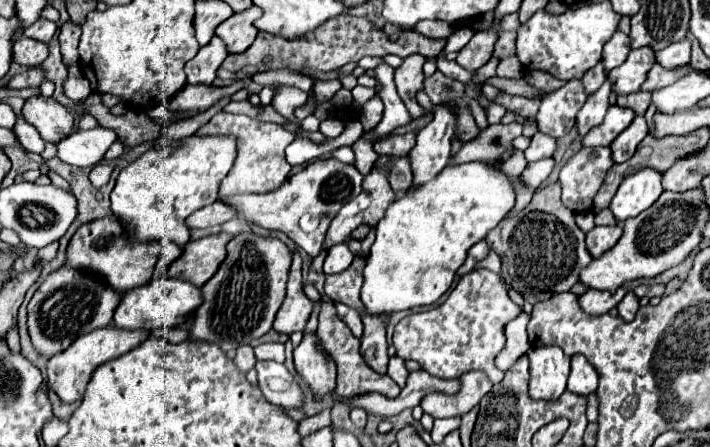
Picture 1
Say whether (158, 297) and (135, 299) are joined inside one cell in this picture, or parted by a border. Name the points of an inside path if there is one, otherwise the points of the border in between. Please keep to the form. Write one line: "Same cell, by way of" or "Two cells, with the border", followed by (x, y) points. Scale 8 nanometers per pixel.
Same cell, by way of (133, 297)

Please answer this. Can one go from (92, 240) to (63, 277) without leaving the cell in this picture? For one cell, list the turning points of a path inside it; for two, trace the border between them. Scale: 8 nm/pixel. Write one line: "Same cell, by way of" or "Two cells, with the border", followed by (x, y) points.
Two cells, with the border (65, 265), (74, 270), (89, 271), (101, 277), (101, 279), (105, 279), (108, 286), (121, 295)

